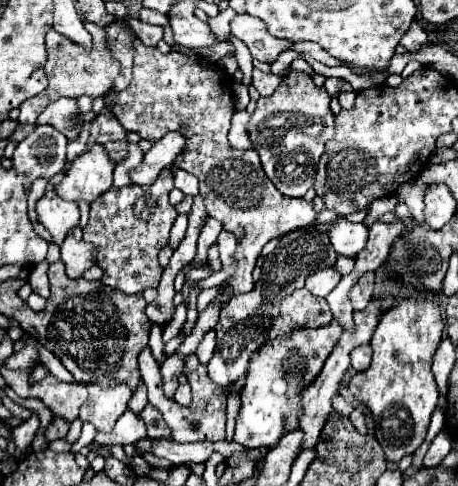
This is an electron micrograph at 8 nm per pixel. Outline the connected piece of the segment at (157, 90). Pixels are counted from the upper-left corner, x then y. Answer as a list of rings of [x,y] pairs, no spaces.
[[[140,39],[134,41],[134,49],[136,49],[134,51],[134,79],[124,91],[116,95],[112,113],[124,125],[124,129],[136,131],[140,137],[146,137],[150,141],[158,141],[164,133],[172,129],[180,129],[180,125],[184,125],[182,121],[188,121],[188,129],[184,129],[184,133],[188,133],[186,151],[180,155],[180,161],[176,161],[176,167],[200,179],[200,195],[204,197],[208,215],[218,219],[226,231],[232,231],[238,237],[240,241],[240,247],[236,249],[238,271],[226,281],[224,289],[232,289],[234,295],[248,293],[254,285],[252,271],[254,271],[254,265],[256,265],[256,259],[262,247],[270,239],[282,237],[288,231],[314,223],[316,221],[314,205],[306,199],[282,195],[272,185],[272,181],[266,177],[256,151],[236,151],[230,147],[228,129],[230,129],[230,119],[234,115],[234,97],[232,97],[232,77],[224,69],[196,55],[184,55],[176,51],[170,51],[168,55],[164,55],[158,51],[158,47],[146,47]]]

